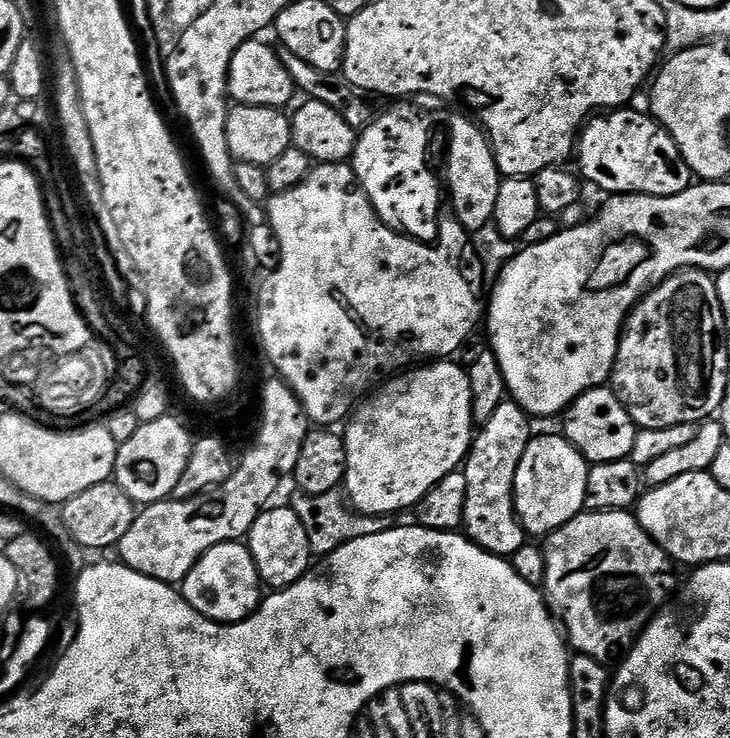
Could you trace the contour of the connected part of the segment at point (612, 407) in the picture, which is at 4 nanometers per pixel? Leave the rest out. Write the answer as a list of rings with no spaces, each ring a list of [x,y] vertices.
[[[611,387],[591,388],[586,394],[579,396],[569,406],[568,411],[563,413],[563,420],[563,435],[578,449],[589,465],[618,462],[631,457],[638,429]]]

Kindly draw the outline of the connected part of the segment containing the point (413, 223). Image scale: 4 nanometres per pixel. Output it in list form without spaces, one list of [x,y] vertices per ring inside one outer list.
[[[400,102],[397,108],[381,111],[380,115],[373,120],[372,125],[366,129],[363,129],[357,135],[356,149],[352,151],[352,159],[350,161],[356,180],[364,189],[364,193],[370,198],[370,202],[374,206],[374,210],[378,214],[378,218],[382,218],[382,222],[387,228],[392,228],[395,232],[402,232],[406,236],[412,237],[413,240],[423,240],[425,242],[432,242],[440,235],[440,219],[442,213],[440,213],[440,184],[436,181],[436,176],[432,173],[432,168],[428,165],[428,120],[419,112],[416,108],[411,108],[411,103]]]

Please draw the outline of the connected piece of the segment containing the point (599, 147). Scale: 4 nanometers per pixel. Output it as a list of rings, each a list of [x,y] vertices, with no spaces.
[[[632,106],[589,119],[578,137],[578,156],[579,152],[579,175],[605,194],[670,196],[682,194],[694,183],[690,166],[670,133],[647,111],[635,112]]]

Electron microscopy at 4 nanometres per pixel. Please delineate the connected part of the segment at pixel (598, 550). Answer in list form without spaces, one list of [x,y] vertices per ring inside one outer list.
[[[583,511],[580,515],[575,516],[570,522],[566,522],[566,526],[562,526],[557,532],[551,532],[546,537],[546,543],[543,545],[544,557],[546,558],[546,578],[542,585],[543,591],[546,593],[549,608],[558,617],[559,623],[562,625],[563,631],[566,633],[566,640],[569,645],[579,655],[589,656],[598,661],[598,663],[608,666],[611,660],[619,661],[621,658],[627,657],[632,651],[632,647],[636,645],[636,640],[644,633],[644,628],[651,622],[657,611],[669,603],[673,599],[674,593],[677,591],[676,572],[672,557],[667,556],[659,546],[650,538],[650,534],[646,534],[646,530],[641,526],[639,520],[631,511],[623,512],[590,512]]]

